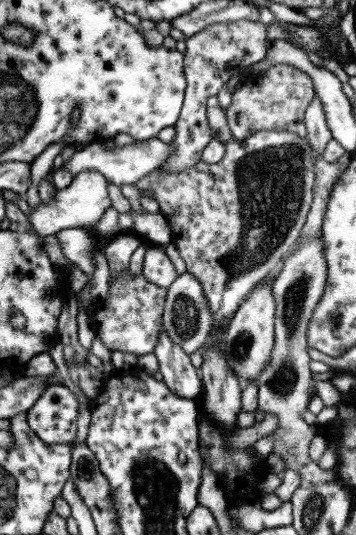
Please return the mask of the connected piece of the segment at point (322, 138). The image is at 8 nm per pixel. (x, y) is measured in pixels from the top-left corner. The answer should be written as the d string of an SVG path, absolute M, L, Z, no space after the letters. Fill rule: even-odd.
M314 94L312 101L304 112L304 125L306 128L306 139L311 147L315 157L322 154L325 145L332 139L329 129L327 128L321 101Z

